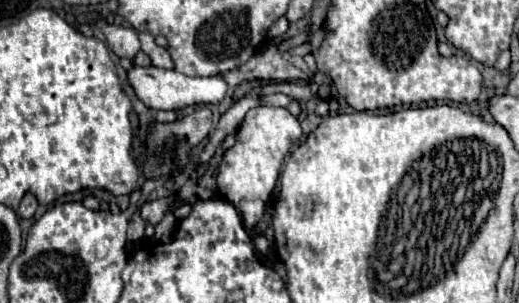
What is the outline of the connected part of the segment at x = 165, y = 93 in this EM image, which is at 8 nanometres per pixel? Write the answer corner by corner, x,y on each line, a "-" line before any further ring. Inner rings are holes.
133,67
129,71
129,83
133,85
137,97
151,109
159,111
159,109
183,109
189,105
213,105
219,103
225,93
227,93
227,83
221,75
213,75
213,77
187,77
175,69
161,69
161,67

